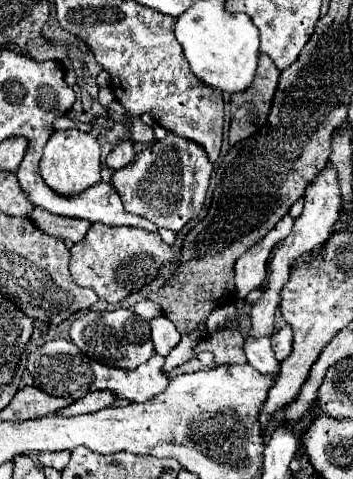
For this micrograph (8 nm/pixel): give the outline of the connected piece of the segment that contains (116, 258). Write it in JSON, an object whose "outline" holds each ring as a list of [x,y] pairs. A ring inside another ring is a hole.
{"outline":[[[101,222],[91,224],[85,238],[71,248],[71,274],[79,286],[91,288],[101,300],[117,304],[131,292],[139,290],[145,282],[151,282],[165,262],[175,260],[171,246],[167,246],[157,232],[141,228],[109,228]]]}

